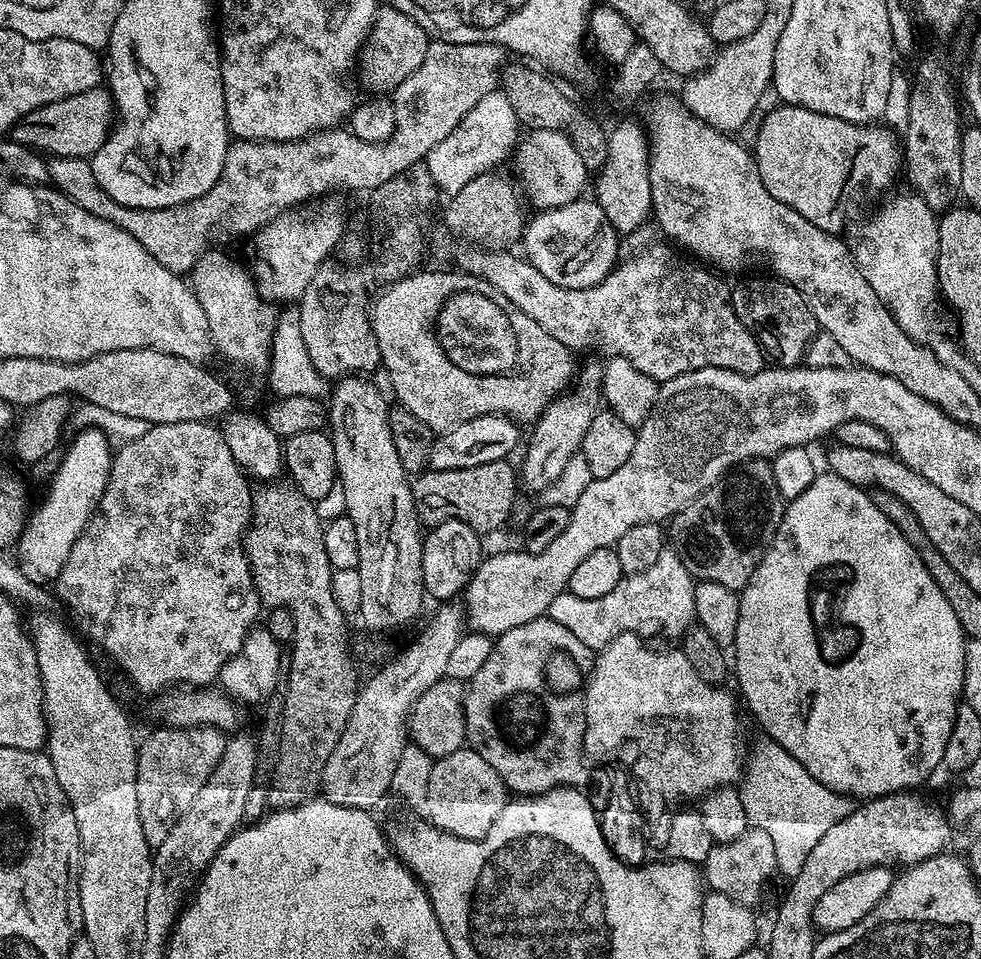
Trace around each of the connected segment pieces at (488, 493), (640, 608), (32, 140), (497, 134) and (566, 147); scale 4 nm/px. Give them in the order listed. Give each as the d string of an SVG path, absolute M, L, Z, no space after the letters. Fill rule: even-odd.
M503 459L486 462L473 468L425 470L419 473L411 481L411 486L414 506L421 525L435 526L447 520L461 520L481 534L487 534L500 527L512 510L512 503L516 500L516 484L518 486L517 469L515 467L512 469L508 464L509 461Z
M665 550L648 570L625 575L610 594L602 594L600 598L587 600L567 590L559 592L550 602L546 616L566 626L574 638L593 650L603 648L623 632L635 632L641 638L679 637L693 623L695 589L694 578L684 568L684 561L675 551Z
M97 86L82 94L50 102L16 121L20 127L17 141L42 154L53 156L83 156L90 158L102 145L114 127L114 96Z
M495 90L486 94L472 110L462 117L457 128L448 137L442 139L442 142L438 142L426 157L428 169L434 178L437 189L441 193L446 192L449 197L452 197L458 194L476 175L489 171L495 165L493 164L494 160L500 159L508 146L517 141L516 128L518 129L516 111L514 106L510 106L510 102L504 97L503 91Z
M538 128L532 131L529 131L527 133L528 137L521 139L519 141L518 147L520 146L520 149L517 150L516 152L516 168L518 171L520 171L520 176L522 179L524 179L524 184L522 182L522 188L523 191L526 193L527 199L528 196L530 199L532 199L532 204L533 204L533 209L536 210L543 210L543 209L550 209L550 208L557 208L558 206L564 206L566 204L569 204L570 202L574 200L581 199L582 193L580 192L584 188L584 183L587 182L587 180L590 180L590 173L588 170L588 167L584 165L584 159L580 157L578 154L578 150L576 149L575 145L572 144L571 139L563 131L557 130L555 128Z

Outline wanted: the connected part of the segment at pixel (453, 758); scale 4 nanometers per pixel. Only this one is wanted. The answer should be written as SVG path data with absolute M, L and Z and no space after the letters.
M463 746L433 763L422 808L428 811L427 819L432 827L440 828L463 840L477 840L487 834L490 826L494 826L494 818L502 814L506 803L504 792L506 793L504 779L497 774L494 766L490 766L490 762L486 762L486 758L479 752L475 752L471 746Z

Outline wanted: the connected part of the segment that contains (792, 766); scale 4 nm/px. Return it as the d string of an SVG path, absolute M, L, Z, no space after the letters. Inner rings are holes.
M760 738L747 753L738 791L749 825L770 834L779 875L785 878L796 876L798 870L802 870L802 862L806 862L818 838L822 838L834 822L846 818L854 807L849 797L822 786L822 782L815 780L782 746L767 738Z

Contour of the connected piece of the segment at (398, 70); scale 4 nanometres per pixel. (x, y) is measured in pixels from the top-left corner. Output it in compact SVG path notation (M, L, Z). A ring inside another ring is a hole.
M381 7L358 57L358 72L364 75L364 80L370 87L380 91L377 93L391 93L421 65L429 41L428 33L422 26L418 26L418 22L414 22L414 18L402 14L396 8Z

